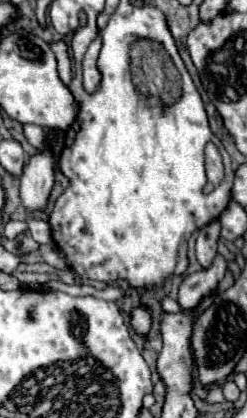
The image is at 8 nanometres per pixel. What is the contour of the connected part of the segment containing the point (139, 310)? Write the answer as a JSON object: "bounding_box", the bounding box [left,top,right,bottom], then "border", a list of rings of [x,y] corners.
{"bounding_box":[131,305,151,337],"border":[[[137,305],[131,311],[131,327],[137,335],[145,337],[151,329],[151,309],[147,305]]]}

